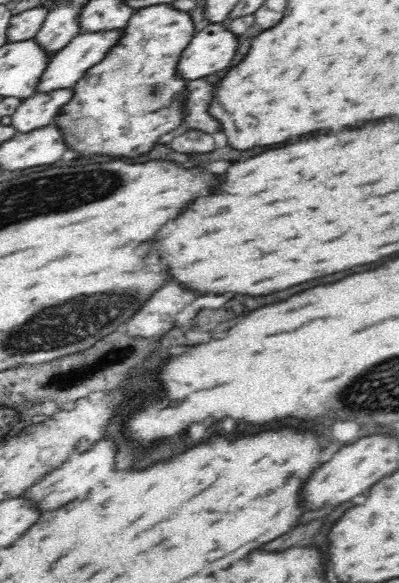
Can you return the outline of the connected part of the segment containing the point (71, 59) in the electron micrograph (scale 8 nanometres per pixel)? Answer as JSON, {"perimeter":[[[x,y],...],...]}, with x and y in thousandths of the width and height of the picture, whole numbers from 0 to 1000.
{"perimeter":[[[281,46],[281,50],[256,50],[251,53],[208,53],[143,87],[133,110],[123,111],[118,123],[103,139],[98,156],[130,156],[150,149],[188,149],[223,118],[246,111],[281,87],[306,65],[316,60],[316,46]]]}

